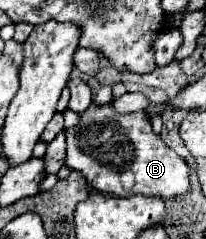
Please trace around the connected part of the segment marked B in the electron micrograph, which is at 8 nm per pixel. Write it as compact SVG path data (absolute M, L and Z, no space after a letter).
M92 103L84 113L82 121L66 129L68 149L66 165L74 171L80 171L88 183L100 193L116 197L160 197L172 199L188 193L190 189L190 167L176 155L164 141L152 131L150 121L144 111L120 115L108 105Z

